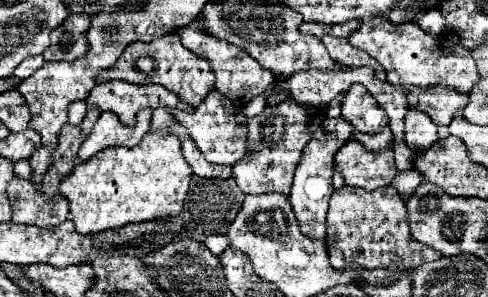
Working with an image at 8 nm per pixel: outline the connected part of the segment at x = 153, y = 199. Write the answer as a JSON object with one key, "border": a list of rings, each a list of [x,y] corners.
{"border":[[[155,131],[147,133],[133,149],[109,147],[93,155],[61,181],[59,191],[69,201],[71,221],[77,233],[91,235],[129,223],[177,217],[185,205],[191,177],[193,171],[183,159],[179,137],[175,133]]]}

